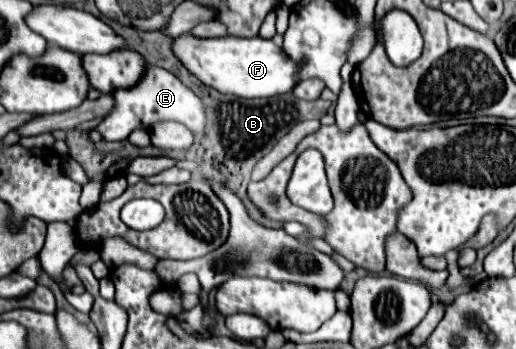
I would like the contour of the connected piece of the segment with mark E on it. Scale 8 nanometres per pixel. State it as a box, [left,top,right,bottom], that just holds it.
[96,66,206,140]

